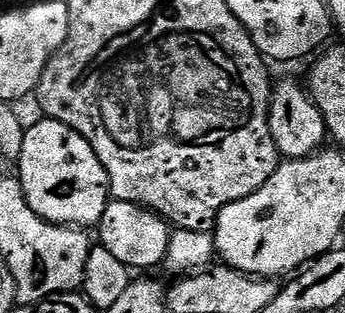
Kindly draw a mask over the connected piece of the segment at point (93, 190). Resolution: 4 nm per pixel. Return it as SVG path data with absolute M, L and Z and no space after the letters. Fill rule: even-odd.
M42 120L36 125L26 126L24 143L17 158L17 165L19 165L17 176L29 207L33 207L33 211L37 211L41 219L52 221L55 225L98 226L111 197L111 186L107 183L107 172L101 159L97 159L91 144L80 133L73 131L73 127L65 127L65 123L60 121Z

